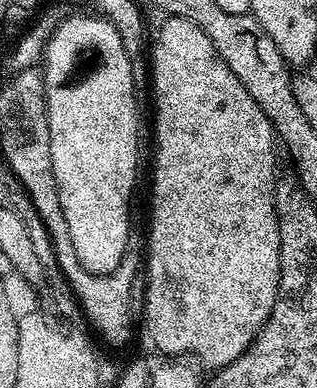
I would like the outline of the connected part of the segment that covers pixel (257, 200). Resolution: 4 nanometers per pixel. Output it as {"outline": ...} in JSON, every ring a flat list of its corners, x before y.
{"outline":[[168,17,164,19,165,23,156,31,156,40,150,43,150,84,152,83,152,95,156,98,156,164,152,167,152,232,148,235,148,259,146,255,146,275,148,271,148,292,144,295,144,323,148,326,148,335,152,338,152,343,157,347,159,354,164,357,192,357,188,355,197,355,206,366,211,369,219,369,230,365,238,356,247,351,249,345,256,340,256,334,264,327,264,322,270,317,274,309,274,301,278,297,278,281,280,280,280,218,276,216,276,184,278,174,276,175,276,155,272,152,272,139,274,132,262,109,255,103,254,97,247,92,242,83,231,72,226,65,226,61,215,51,214,45,206,33,198,25,192,24,189,20]]}

